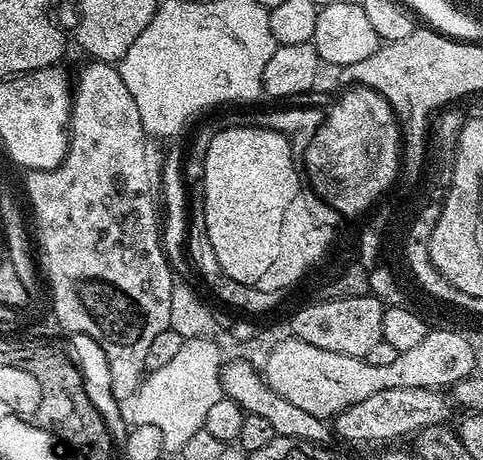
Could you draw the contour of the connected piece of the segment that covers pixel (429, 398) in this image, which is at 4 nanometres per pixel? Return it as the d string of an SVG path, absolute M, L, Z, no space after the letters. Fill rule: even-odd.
M383 389L332 416L331 427L336 438L338 435L349 443L381 443L384 439L409 437L427 425L443 423L450 418L450 400L441 395L444 394L437 389Z

